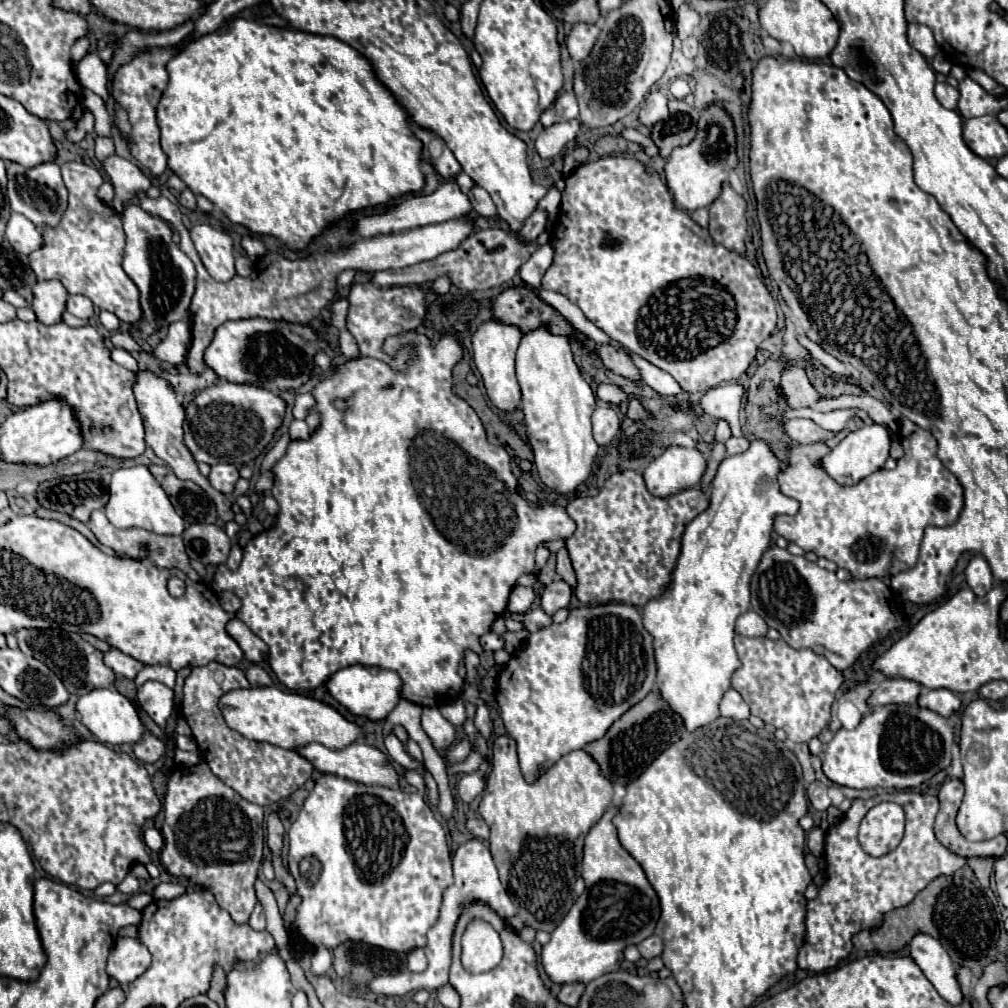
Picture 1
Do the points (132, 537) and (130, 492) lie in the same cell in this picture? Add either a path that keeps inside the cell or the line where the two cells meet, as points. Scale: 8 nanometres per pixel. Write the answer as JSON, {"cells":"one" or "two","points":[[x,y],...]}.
{"cells":"two","points":[[104,509],[109,522],[117,528],[144,528],[157,534],[182,535]]}

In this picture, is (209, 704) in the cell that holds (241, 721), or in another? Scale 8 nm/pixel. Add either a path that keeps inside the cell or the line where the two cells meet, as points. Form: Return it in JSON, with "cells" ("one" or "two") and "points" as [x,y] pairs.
{"cells":"two","points":[[251,687],[249,689],[229,692],[219,700],[219,706],[225,717],[225,722],[233,730],[245,736],[245,738],[274,744]]}

